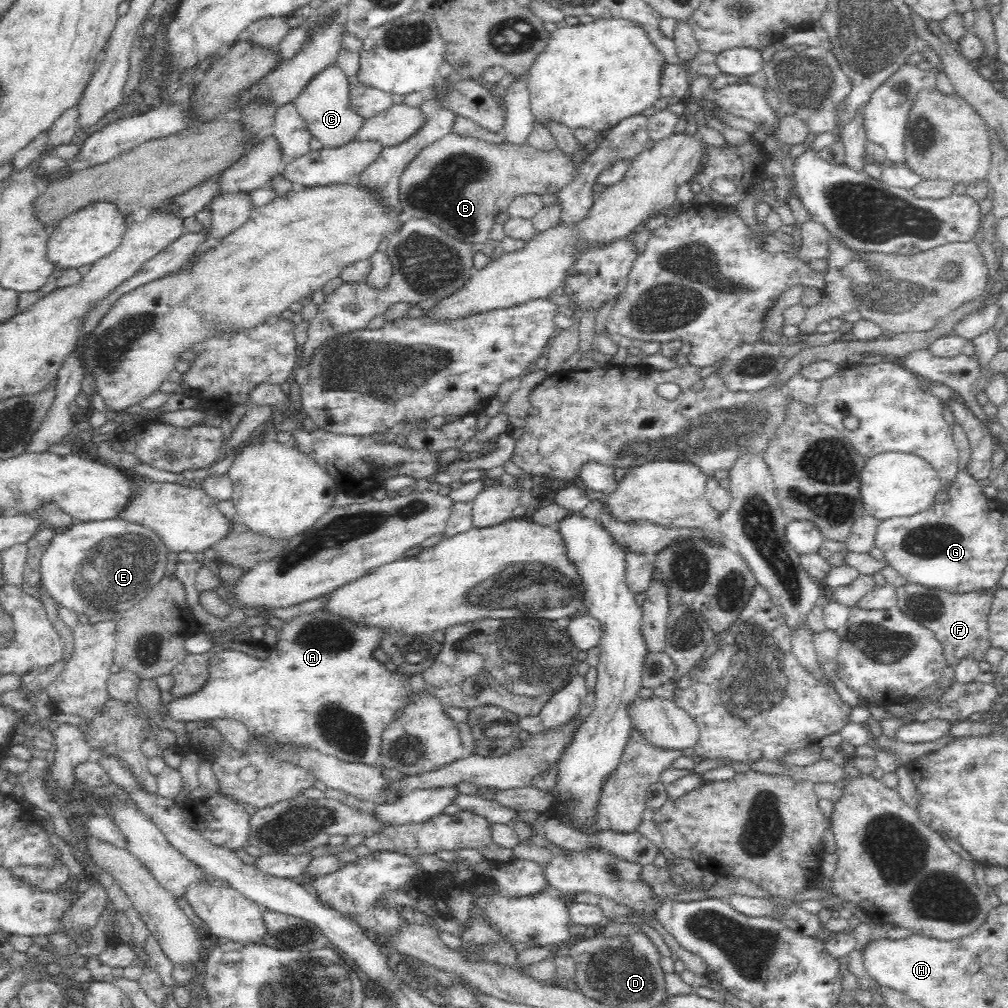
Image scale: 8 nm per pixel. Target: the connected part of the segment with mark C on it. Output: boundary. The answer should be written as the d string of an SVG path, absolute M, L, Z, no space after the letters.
M337 65L322 70L320 74L294 100L300 116L306 121L312 136L325 147L340 148L357 138L365 118L351 108L349 79Z

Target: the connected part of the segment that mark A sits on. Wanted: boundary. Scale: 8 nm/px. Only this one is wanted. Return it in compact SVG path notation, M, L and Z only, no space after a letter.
M320 608L315 612L302 612L292 616L290 620L284 620L284 624L280 626L278 634L276 634L276 644L267 648L268 654L266 658L256 658L249 654L237 651L236 649L226 648L216 651L216 654L209 660L209 677L206 684L200 687L200 690L180 696L180 698L172 698L168 702L164 702L162 706L166 709L166 717L172 721L182 721L187 725L193 726L198 723L205 723L213 719L232 718L240 720L246 724L250 735L262 736L270 735L272 740L280 743L302 743L303 746L315 749L316 751L326 754L330 757L338 758L343 762L358 762L362 764L379 764L381 735L386 726L394 720L394 714L399 709L404 708L413 695L411 686L405 677L396 671L390 671L384 667L380 660L374 658L374 650L382 649L382 640L392 634L395 630L392 627L381 627L374 625L364 625L355 623L348 617L344 618L340 613L334 613L328 609Z

